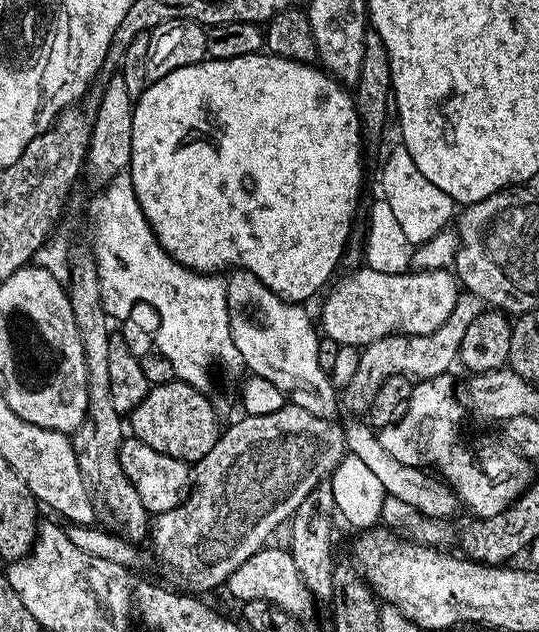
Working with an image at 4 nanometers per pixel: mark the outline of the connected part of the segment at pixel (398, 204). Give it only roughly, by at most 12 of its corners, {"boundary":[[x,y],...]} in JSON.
{"boundary":[[396,145],[382,197],[413,246],[454,219],[454,200]]}

